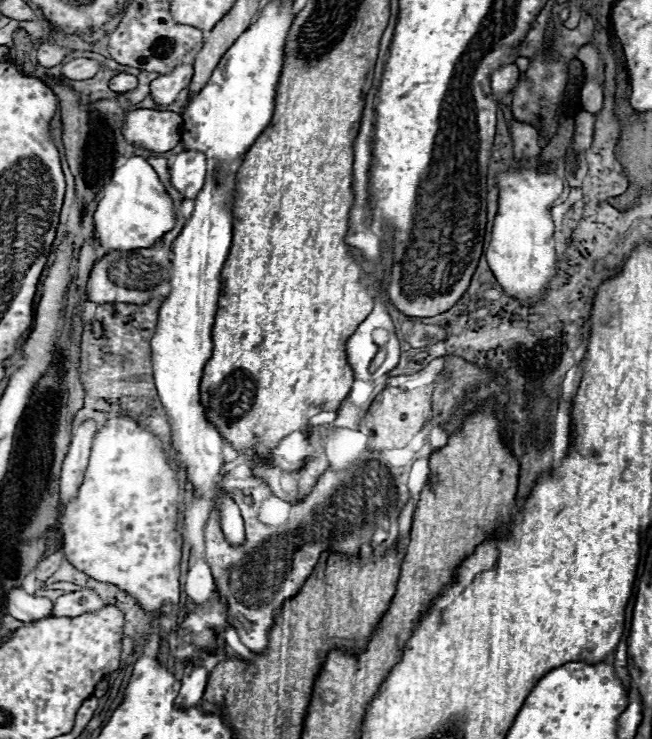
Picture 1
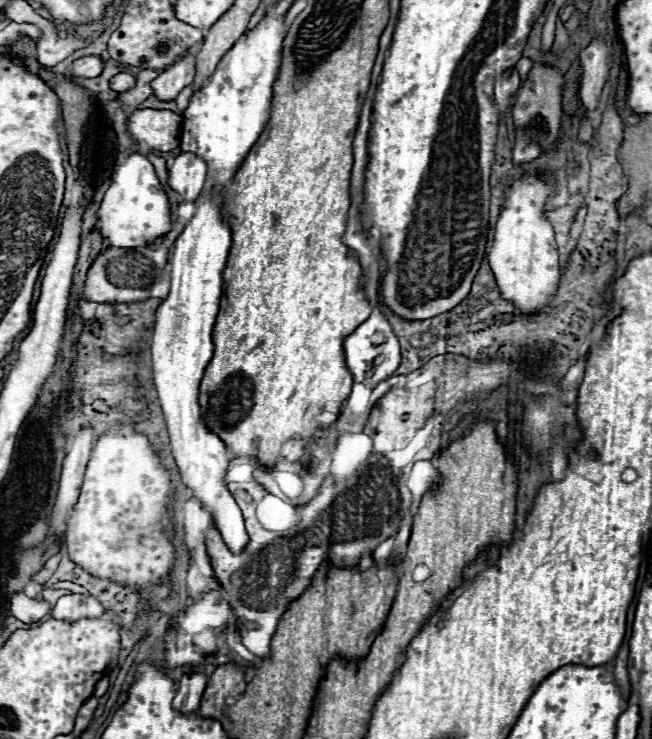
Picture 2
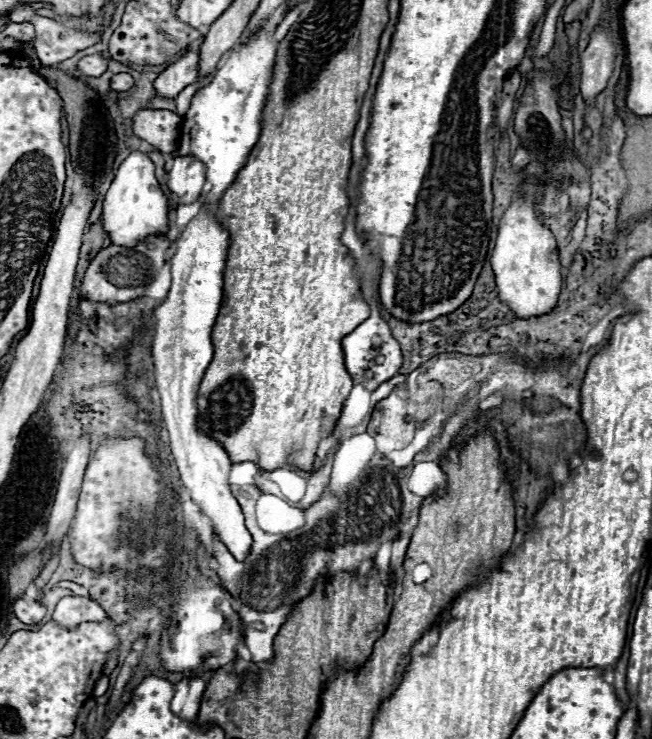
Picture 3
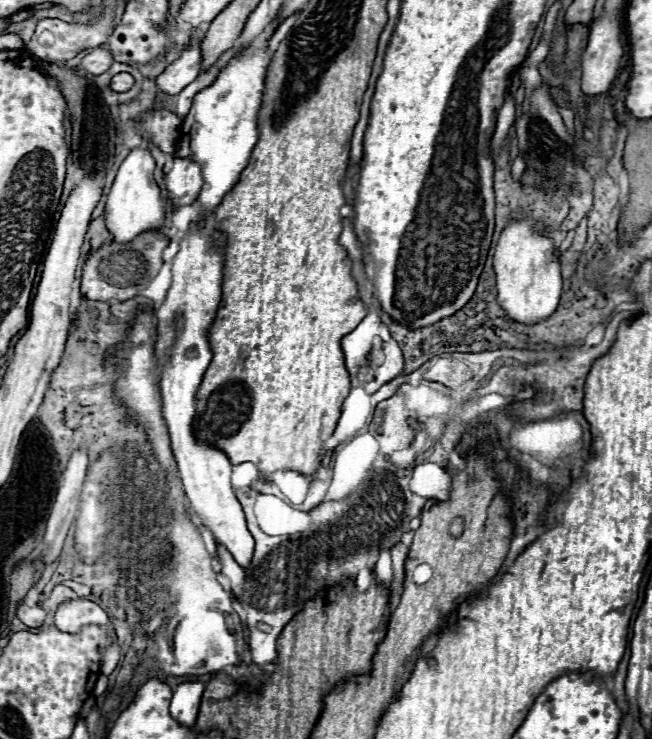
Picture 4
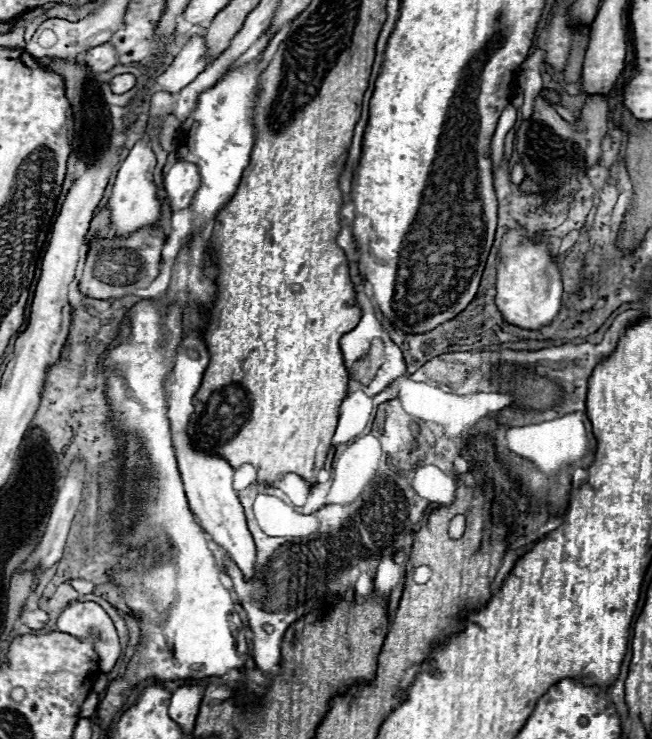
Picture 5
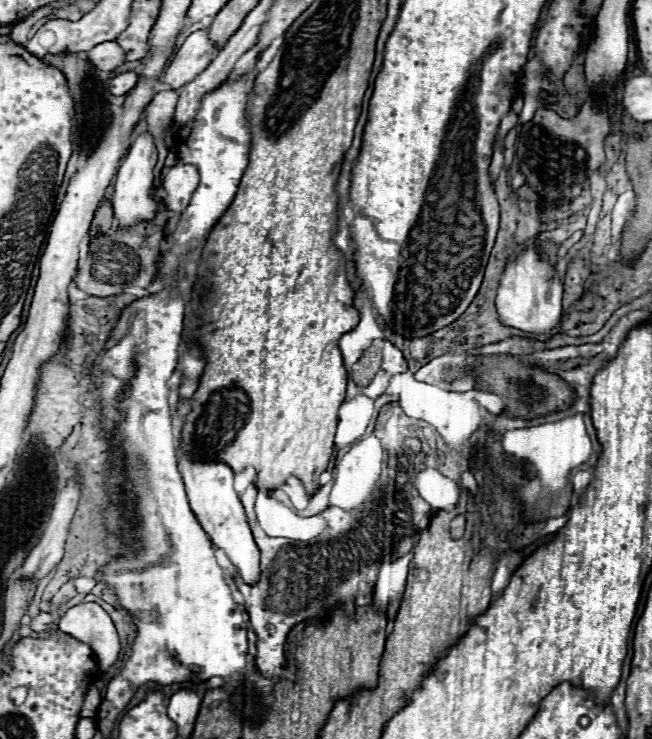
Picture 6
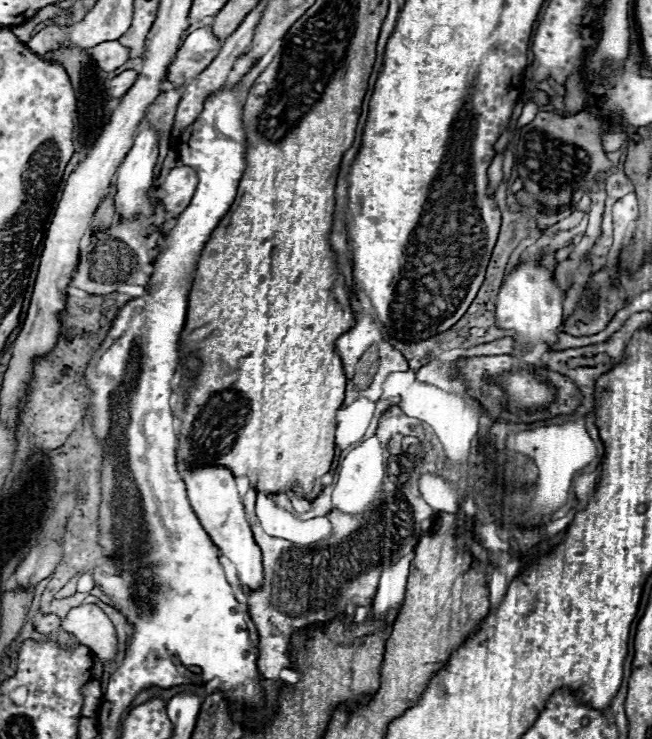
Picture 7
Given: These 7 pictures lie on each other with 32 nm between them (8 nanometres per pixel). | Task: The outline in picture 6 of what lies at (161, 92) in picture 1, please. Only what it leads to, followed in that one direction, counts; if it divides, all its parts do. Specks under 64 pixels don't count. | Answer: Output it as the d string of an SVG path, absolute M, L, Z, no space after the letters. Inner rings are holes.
M198 30L188 36L172 64L166 68L166 74L158 78L160 84L166 84L170 90L180 90L188 82L192 82L206 66L212 62L216 50L208 40L206 30Z

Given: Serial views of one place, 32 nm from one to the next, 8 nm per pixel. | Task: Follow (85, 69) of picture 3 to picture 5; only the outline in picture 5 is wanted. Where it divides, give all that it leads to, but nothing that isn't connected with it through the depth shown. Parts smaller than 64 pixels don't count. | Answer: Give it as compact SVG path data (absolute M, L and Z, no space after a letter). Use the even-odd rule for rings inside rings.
M102 44L102 46L96 46L92 48L86 58L84 58L84 64L90 72L94 74L100 74L100 72L108 72L114 64L118 64L118 54L114 52L114 48L110 44Z

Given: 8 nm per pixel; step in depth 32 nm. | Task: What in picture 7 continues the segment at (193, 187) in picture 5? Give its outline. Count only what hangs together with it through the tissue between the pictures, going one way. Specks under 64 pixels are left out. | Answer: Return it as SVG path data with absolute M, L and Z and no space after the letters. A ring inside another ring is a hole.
M176 166L170 170L170 174L166 176L166 180L162 184L162 190L168 196L160 198L160 204L168 212L168 218L178 216L190 204L190 198L194 194L196 186L198 186L198 176L196 176L194 168Z

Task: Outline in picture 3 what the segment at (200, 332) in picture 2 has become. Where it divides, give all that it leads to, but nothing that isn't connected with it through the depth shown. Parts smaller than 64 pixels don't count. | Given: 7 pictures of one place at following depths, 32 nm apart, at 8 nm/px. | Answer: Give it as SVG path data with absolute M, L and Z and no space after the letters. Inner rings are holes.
M204 204L196 218L190 220L182 236L176 240L176 254L172 256L172 288L166 300L154 310L154 384L160 394L164 426L170 434L170 450L180 472L180 480L188 490L190 498L210 518L214 532L226 544L226 548L244 560L252 536L244 526L242 510L230 492L228 472L230 458L222 444L204 434L198 426L198 386L212 360L210 332L218 316L222 300L222 272L226 266L226 252L230 244L228 230L216 220L218 204Z

